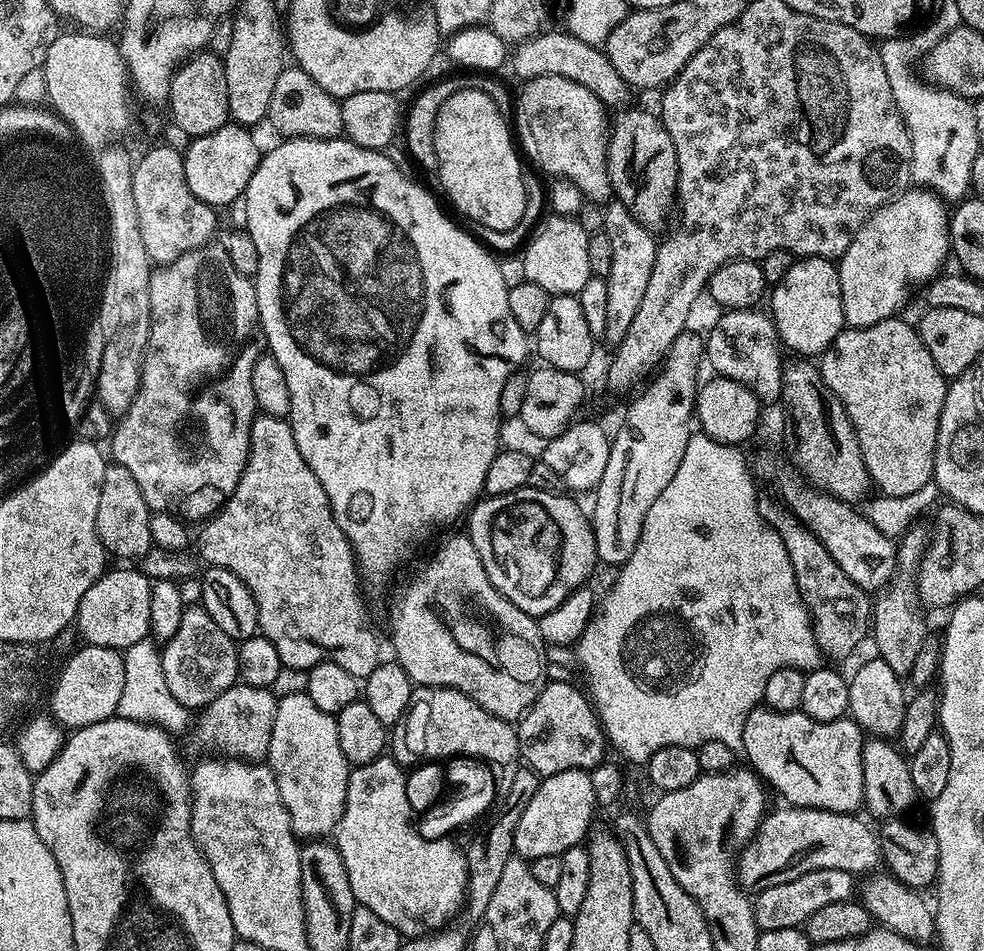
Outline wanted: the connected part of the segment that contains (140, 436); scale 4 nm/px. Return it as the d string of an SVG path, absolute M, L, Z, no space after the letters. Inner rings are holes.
M208 243L208 266L206 266L206 272L202 278L200 276L198 278L196 276L194 278L172 276L172 272L174 272L174 268L165 263L157 277L154 299L158 303L154 308L158 310L159 319L152 322L152 337L148 340L144 373L140 377L140 393L128 411L119 417L118 427L111 433L111 459L117 464L126 466L126 470L130 470L130 474L134 474L134 480L138 482L138 490L142 490L142 498L146 498L149 512L168 512L185 522L193 522L192 520L204 522L215 516L234 494L248 461L248 451L252 448L252 423L256 421L258 409L254 402L254 386L250 384L250 376L254 370L254 362L262 355L261 345L260 348L256 345L256 340L252 335L255 332L257 335L260 311L258 310L255 283L246 274L242 274L238 270L238 266L234 266L223 243Z

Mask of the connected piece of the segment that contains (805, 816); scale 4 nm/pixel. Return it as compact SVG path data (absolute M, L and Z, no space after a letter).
M783 807L777 812L769 811L761 820L755 836L741 847L734 864L734 875L741 889L757 894L766 887L790 882L819 868L866 874L881 863L877 837L873 829L871 832L859 820L859 815L817 808Z

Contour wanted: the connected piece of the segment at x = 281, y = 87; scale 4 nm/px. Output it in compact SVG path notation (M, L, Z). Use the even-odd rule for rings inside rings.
M285 66L282 74L278 74L266 120L267 123L272 123L284 138L335 140L344 131L340 100L322 90L322 86L318 86L318 82L314 82L314 78L310 78L310 74L306 74L306 70L299 66Z

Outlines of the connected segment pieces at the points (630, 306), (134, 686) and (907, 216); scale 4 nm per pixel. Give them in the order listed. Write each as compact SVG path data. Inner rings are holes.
M612 202L604 208L604 233L610 238L610 247L614 250L614 258L610 262L606 309L606 328L602 337L603 343L615 346L626 338L626 330L630 330L630 322L634 314L638 314L638 306L646 295L646 286L650 282L650 270L654 270L654 258L658 240L649 229L642 227L629 214L625 204Z
M151 639L135 643L134 646L125 649L126 682L123 683L123 692L116 713L119 719L137 721L140 724L154 724L165 731L177 734L176 732L182 731L187 724L189 727L190 712L174 698L174 694L167 687L160 653L159 647Z
M916 186L901 192L889 204L883 204L877 212L854 234L850 246L839 257L840 285L842 286L842 310L844 322L849 328L874 326L883 320L891 320L908 300L912 284L927 285L928 281L941 275L944 259L950 256L950 237L948 234L949 209L936 192Z

